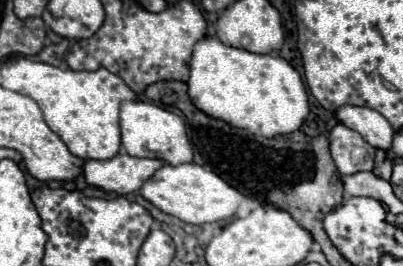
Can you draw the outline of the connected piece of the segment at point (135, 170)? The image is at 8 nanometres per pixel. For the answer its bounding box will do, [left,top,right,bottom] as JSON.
[82,154,162,196]

